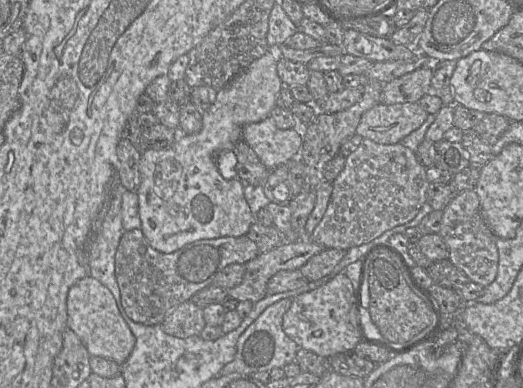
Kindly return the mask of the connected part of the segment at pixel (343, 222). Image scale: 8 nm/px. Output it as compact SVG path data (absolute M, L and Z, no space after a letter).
M363 138L359 147L346 157L343 170L332 182L333 191L327 210L309 239L325 248L349 250L368 243L384 232L408 223L418 214L427 200L430 183L426 177L426 168L422 166L416 153L401 143L384 145Z

